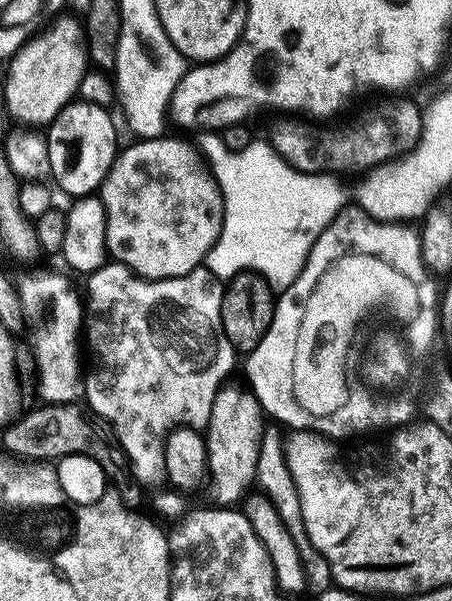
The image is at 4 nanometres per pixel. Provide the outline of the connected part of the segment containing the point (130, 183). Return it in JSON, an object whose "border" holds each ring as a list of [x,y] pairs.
{"border":[[[161,135],[137,140],[137,145],[132,145],[129,149],[121,148],[116,154],[110,171],[104,177],[104,182],[100,184],[98,196],[106,211],[106,247],[108,256],[113,262],[126,265],[140,277],[149,277],[151,281],[166,279],[167,277],[181,277],[190,271],[201,268],[205,264],[208,252],[214,247],[218,235],[224,226],[224,200],[222,191],[218,187],[216,178],[212,175],[212,170],[208,167],[208,162],[202,156],[199,148],[188,141],[179,141],[176,137]]]}

